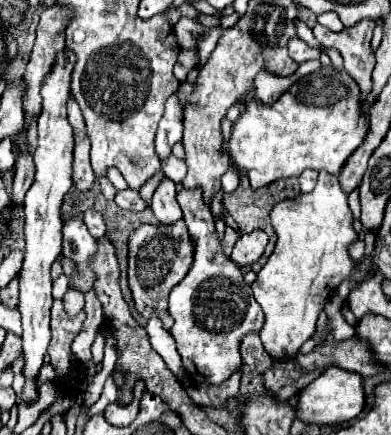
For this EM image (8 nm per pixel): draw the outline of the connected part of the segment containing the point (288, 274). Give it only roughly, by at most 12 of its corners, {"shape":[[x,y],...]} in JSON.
{"shape":[[320,172],[278,202],[252,290],[272,358],[314,336],[328,294],[362,282],[348,194]]}

